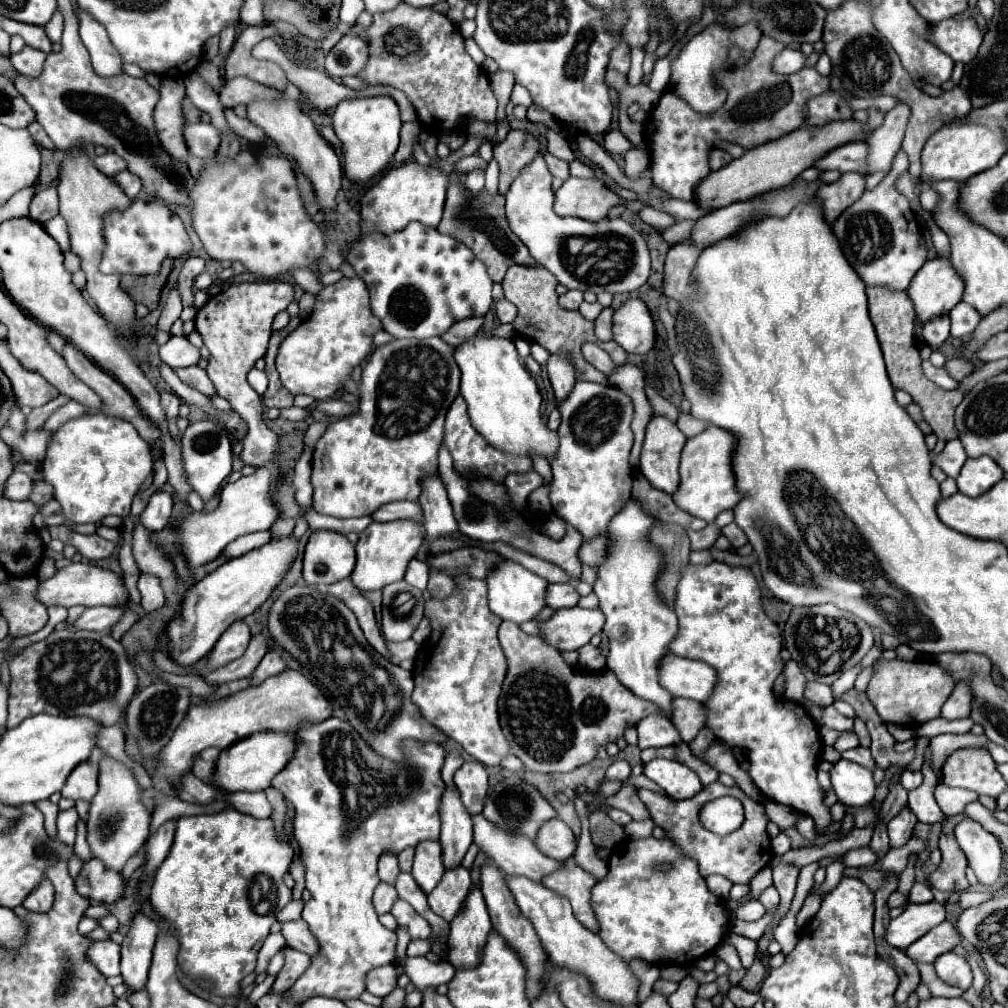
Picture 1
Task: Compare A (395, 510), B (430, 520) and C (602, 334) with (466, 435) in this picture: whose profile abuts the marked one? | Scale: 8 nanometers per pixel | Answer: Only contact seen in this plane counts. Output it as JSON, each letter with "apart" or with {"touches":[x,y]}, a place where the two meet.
{"A":"apart","B":"apart","C":"apart"}

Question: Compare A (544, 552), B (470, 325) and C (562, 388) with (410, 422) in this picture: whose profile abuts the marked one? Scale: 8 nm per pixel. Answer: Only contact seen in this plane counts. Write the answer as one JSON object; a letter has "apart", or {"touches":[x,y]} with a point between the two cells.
{"A":{"touches":[437,461]},"B":{"touches":[447,342]},"C":"apart"}

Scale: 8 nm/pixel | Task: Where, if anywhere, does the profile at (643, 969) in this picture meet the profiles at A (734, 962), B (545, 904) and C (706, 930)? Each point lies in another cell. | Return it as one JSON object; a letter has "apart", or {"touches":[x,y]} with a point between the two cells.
{"A":"apart","B":{"touches":[638,980]},"C":{"touches":[645,961]}}

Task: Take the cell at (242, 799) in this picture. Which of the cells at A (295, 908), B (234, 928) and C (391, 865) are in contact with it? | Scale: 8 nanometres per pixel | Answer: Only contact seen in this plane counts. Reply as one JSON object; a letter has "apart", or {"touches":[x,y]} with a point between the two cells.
{"A":"apart","B":{"touches":[249,814]},"C":"apart"}

